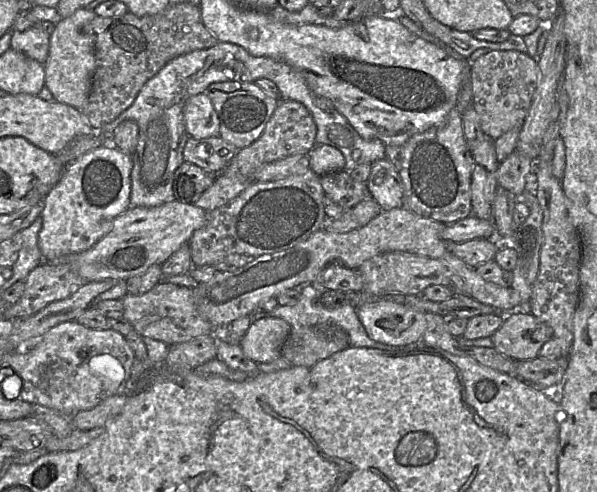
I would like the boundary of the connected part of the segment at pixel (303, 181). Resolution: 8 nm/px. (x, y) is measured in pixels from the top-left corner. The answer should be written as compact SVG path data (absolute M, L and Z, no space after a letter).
M311 168L303 174L292 175L281 180L251 183L225 205L207 211L206 223L193 232L189 241L192 266L215 265L230 254L238 253L257 257L293 247L308 239L327 223L324 209L325 196L321 176Z

